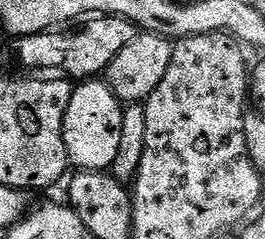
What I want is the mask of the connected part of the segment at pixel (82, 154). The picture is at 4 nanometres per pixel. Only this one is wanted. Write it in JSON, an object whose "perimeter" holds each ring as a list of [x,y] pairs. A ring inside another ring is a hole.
{"perimeter":[[[104,79],[86,80],[74,87],[67,114],[63,118],[63,142],[74,169],[82,172],[112,169],[115,154],[119,151],[119,134],[122,130],[123,105]]]}

